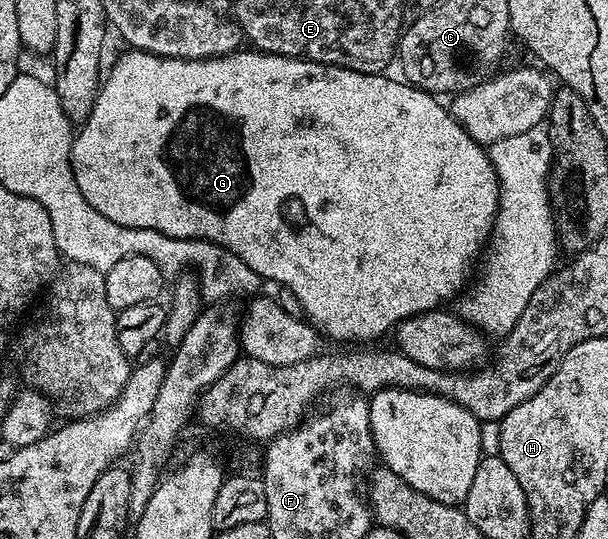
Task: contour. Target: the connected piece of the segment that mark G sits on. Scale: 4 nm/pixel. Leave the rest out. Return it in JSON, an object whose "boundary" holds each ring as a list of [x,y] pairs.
{"boundary":[[[139,49],[127,50],[127,55],[122,55],[114,63],[114,68],[105,72],[104,78],[98,88],[98,100],[92,105],[92,113],[81,124],[82,131],[73,136],[70,148],[70,157],[74,168],[74,180],[78,188],[90,205],[95,207],[100,213],[104,213],[112,221],[116,221],[125,227],[139,227],[140,229],[156,229],[168,237],[177,239],[205,239],[211,243],[218,244],[219,247],[226,248],[232,252],[237,259],[242,261],[243,268],[255,271],[258,275],[263,275],[266,279],[271,279],[274,283],[283,283],[292,294],[298,298],[298,303],[302,306],[301,314],[315,328],[327,331],[334,339],[355,339],[355,344],[362,345],[365,339],[372,339],[389,332],[404,319],[415,315],[433,311],[445,299],[453,300],[455,296],[463,290],[462,282],[466,279],[466,270],[470,267],[470,262],[474,259],[474,254],[478,251],[478,242],[485,240],[488,229],[493,228],[494,216],[498,214],[498,178],[494,172],[494,167],[490,163],[490,156],[487,148],[483,144],[477,143],[459,123],[454,120],[453,115],[445,106],[442,107],[437,98],[429,91],[421,91],[419,87],[414,87],[401,78],[389,79],[389,74],[360,73],[347,67],[337,67],[331,63],[317,63],[311,59],[297,59],[287,55],[273,55],[268,51],[257,49],[239,49],[227,55],[212,55],[204,59],[180,59],[175,57],[163,57],[154,55],[151,51],[141,51]]]}

